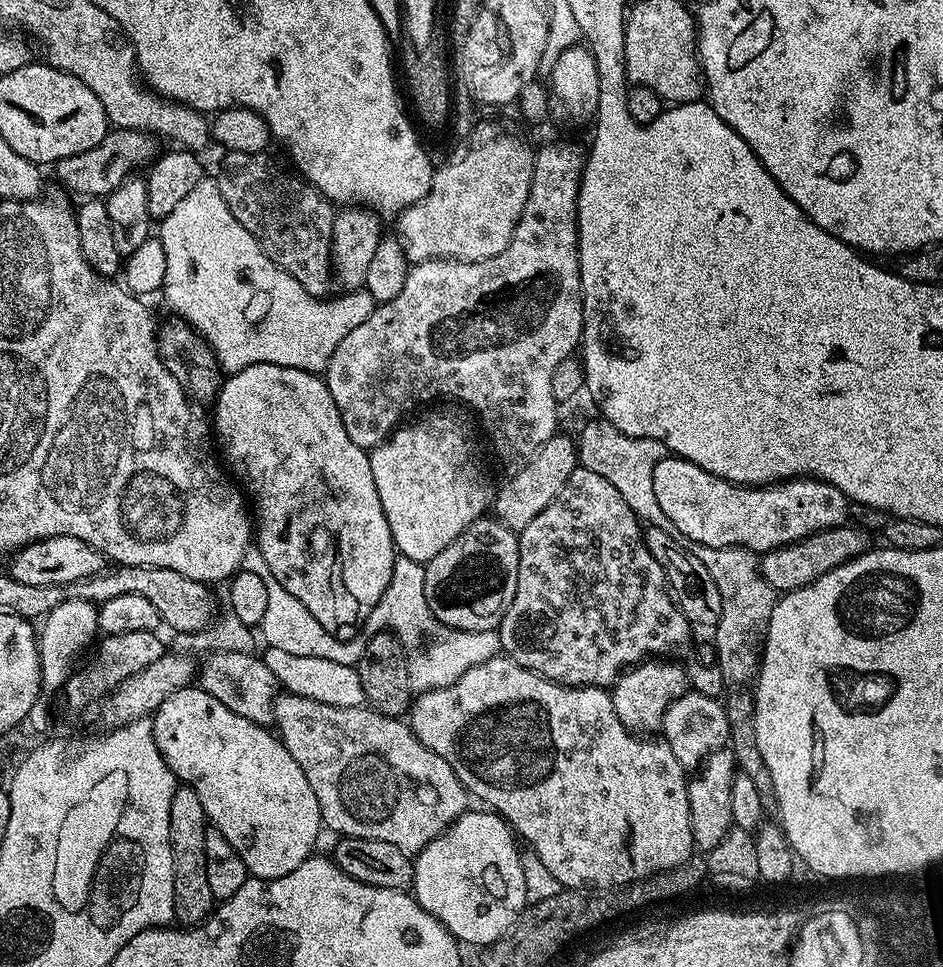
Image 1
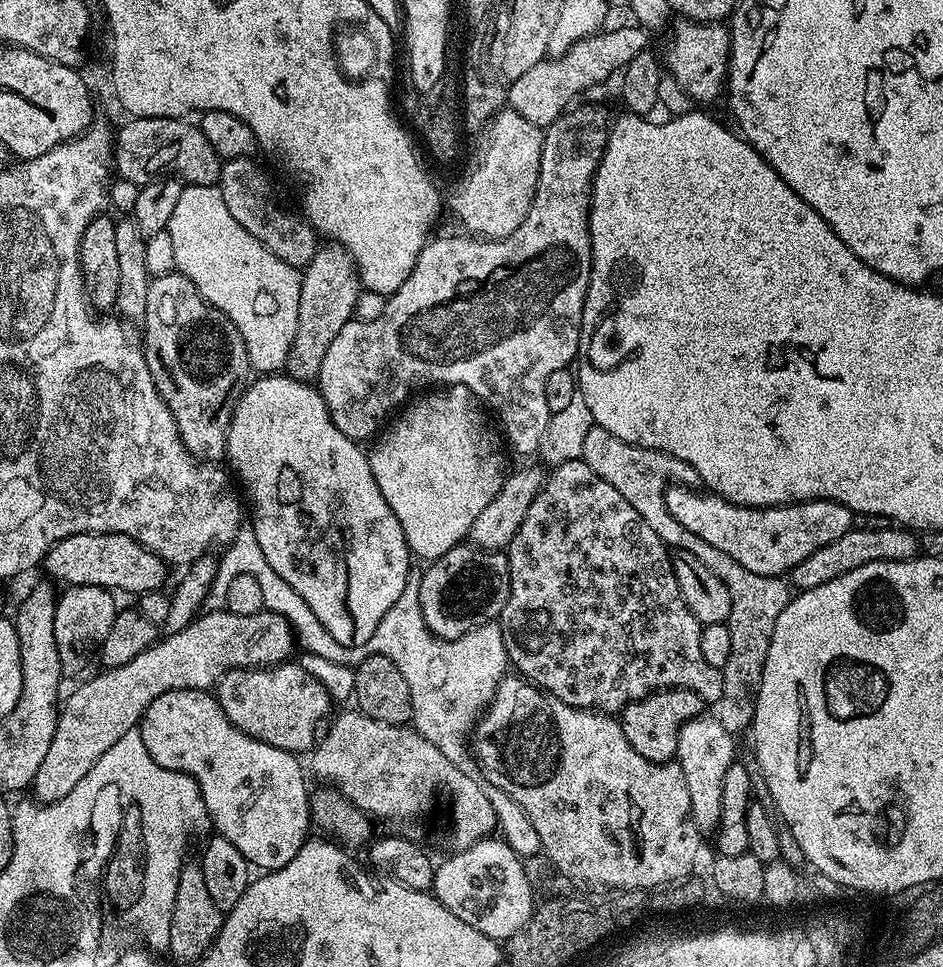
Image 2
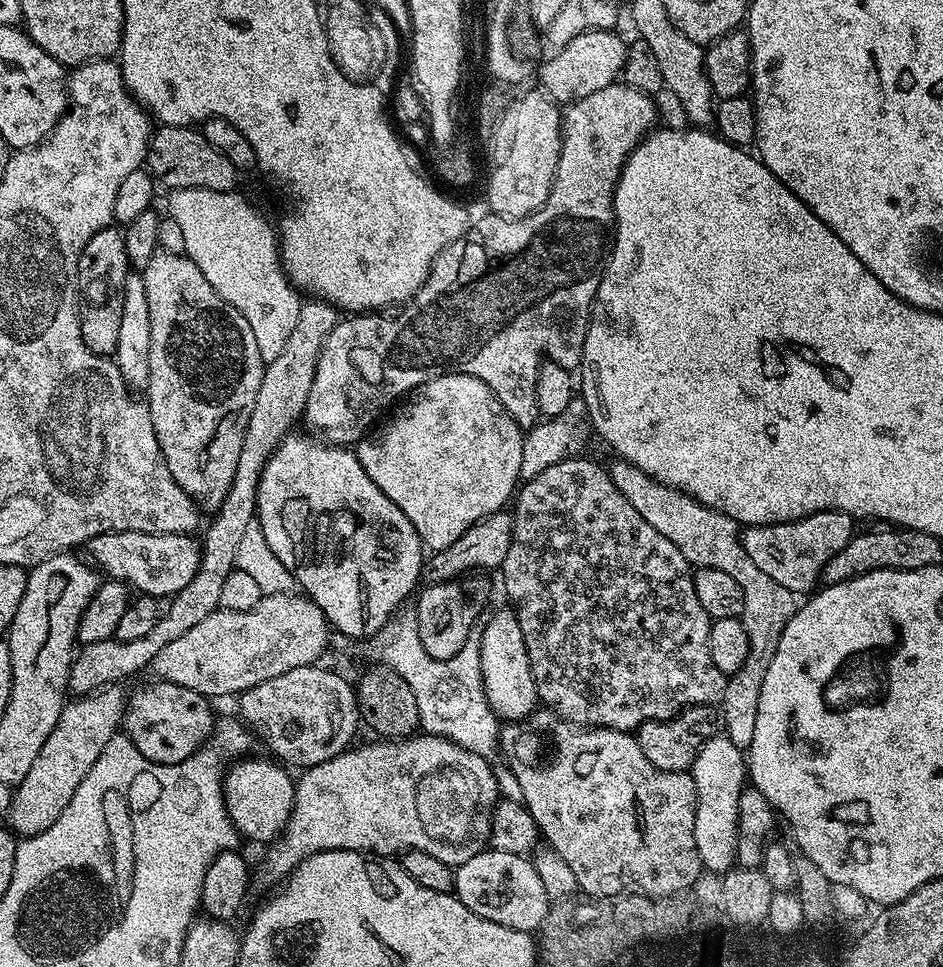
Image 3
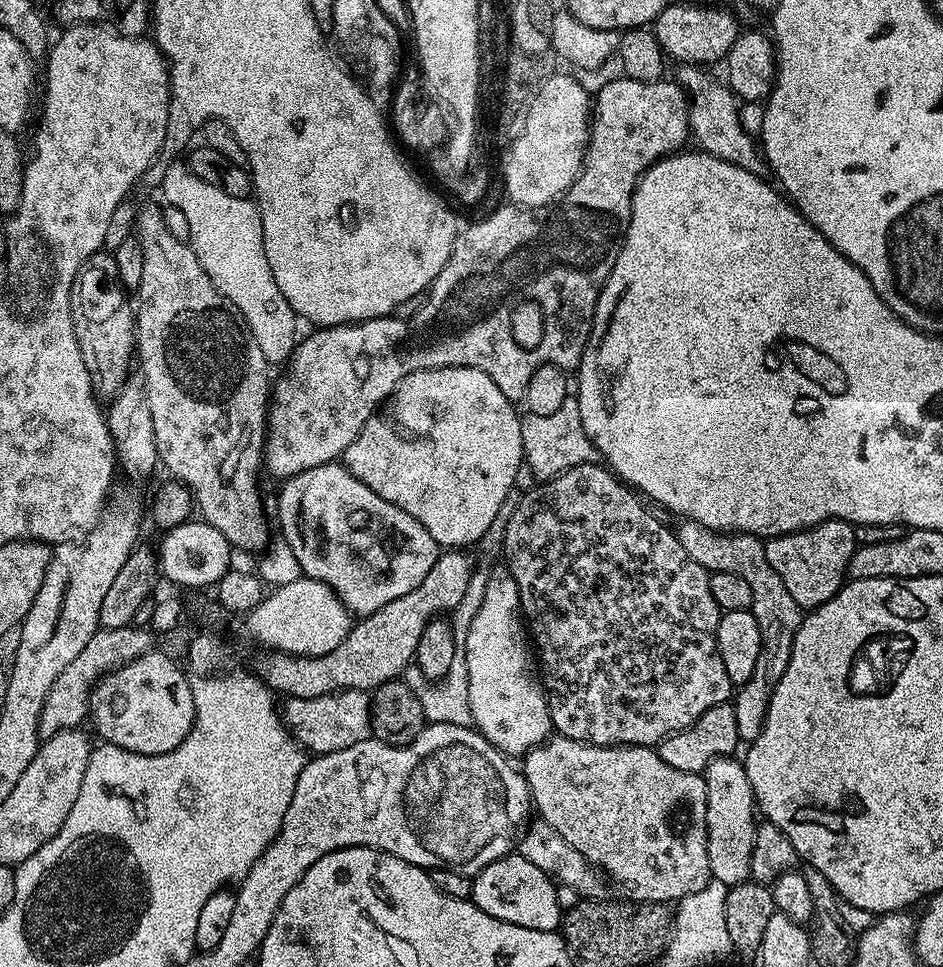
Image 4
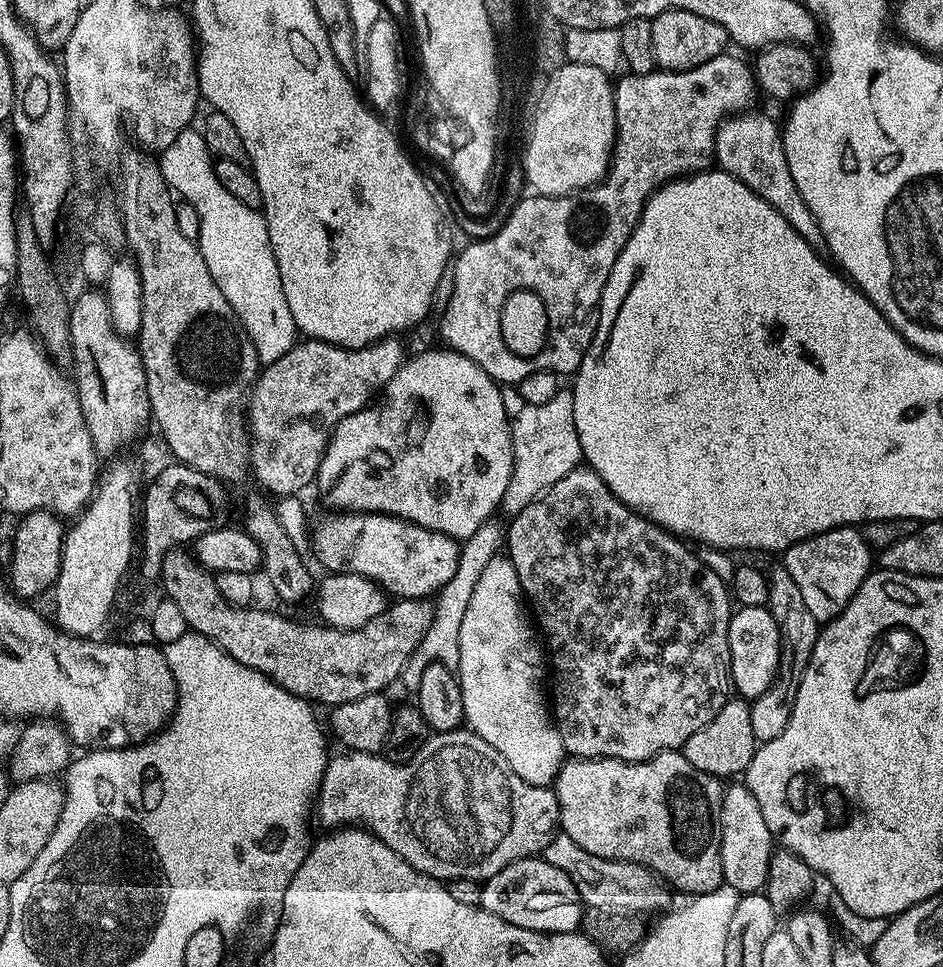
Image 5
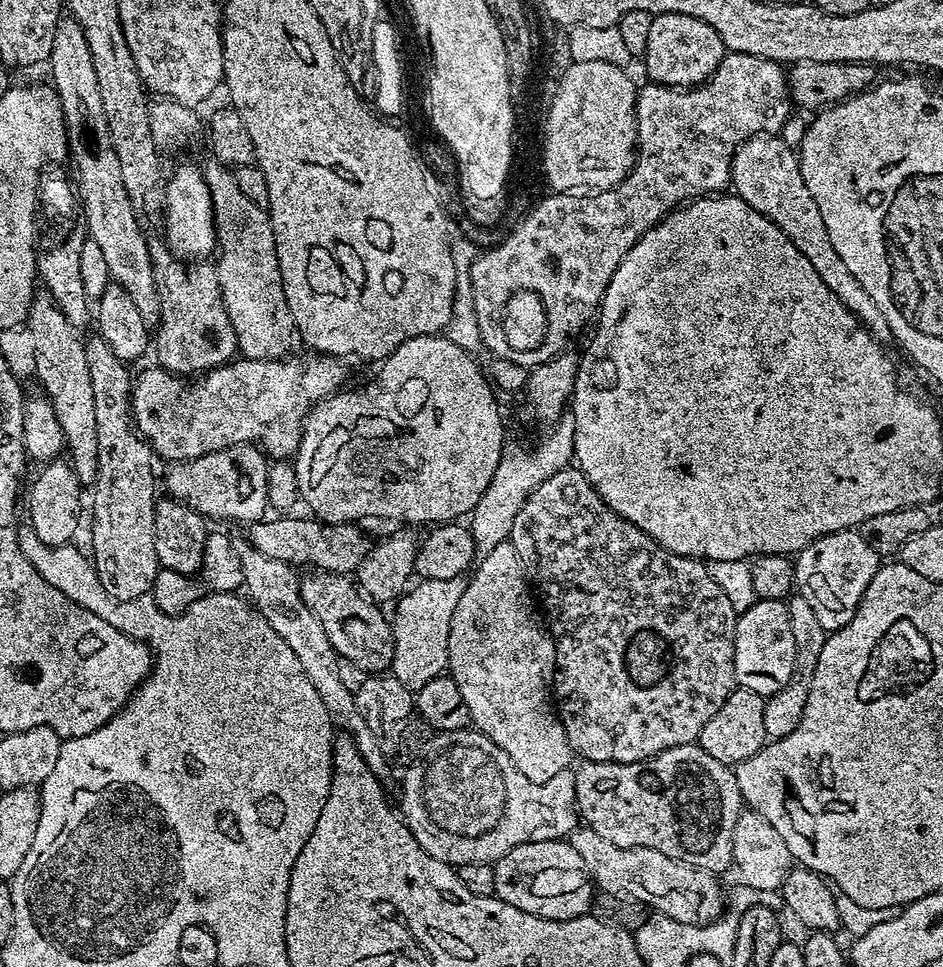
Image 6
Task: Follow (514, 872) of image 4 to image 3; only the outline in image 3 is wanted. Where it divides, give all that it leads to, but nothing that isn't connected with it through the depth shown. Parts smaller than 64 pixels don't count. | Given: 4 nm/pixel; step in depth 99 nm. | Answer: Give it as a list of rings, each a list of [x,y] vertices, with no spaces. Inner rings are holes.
[[[495,850],[479,852],[470,862],[459,865],[454,872],[454,895],[474,914],[510,926],[514,930],[535,933],[543,924],[550,899],[533,861],[528,856],[506,854]]]

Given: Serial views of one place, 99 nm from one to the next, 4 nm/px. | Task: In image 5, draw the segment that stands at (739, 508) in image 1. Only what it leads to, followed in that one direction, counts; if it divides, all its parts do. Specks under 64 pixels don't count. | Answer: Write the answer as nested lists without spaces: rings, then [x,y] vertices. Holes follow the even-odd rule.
[[[852,526],[832,528],[790,546],[782,554],[782,567],[790,574],[790,578],[794,578],[798,590],[802,590],[806,610],[810,610],[818,622],[827,622],[840,615],[854,598],[858,586],[862,586],[873,564],[873,549],[868,547],[863,535]]]

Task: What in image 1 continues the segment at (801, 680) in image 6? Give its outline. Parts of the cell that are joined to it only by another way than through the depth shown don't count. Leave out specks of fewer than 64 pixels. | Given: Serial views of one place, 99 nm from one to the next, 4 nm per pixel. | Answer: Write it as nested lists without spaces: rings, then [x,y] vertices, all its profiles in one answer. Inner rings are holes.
[[[595,419],[586,423],[580,436],[576,438],[579,465],[606,478],[634,510],[637,519],[653,527],[663,527],[667,520],[654,495],[653,474],[656,463],[668,454],[665,444],[656,439],[634,438],[622,434],[608,420]],[[697,544],[691,549],[691,551],[694,554],[694,558],[698,558],[702,562],[702,566],[706,566],[706,570],[710,570],[710,578],[714,578],[714,583],[718,585],[718,594],[722,594],[722,618],[716,623],[714,629],[714,635],[716,635],[716,640],[714,639],[714,647],[716,650],[716,664],[718,665],[720,671],[723,672],[725,681],[727,681],[729,685],[751,685],[753,681],[755,681],[756,677],[760,675],[760,657],[762,655],[762,649],[764,647],[764,639],[766,638],[766,634],[768,633],[768,627],[770,626],[770,614],[774,614],[774,606],[776,605],[778,594],[770,586],[770,582],[766,582],[764,580],[763,574],[760,573],[757,557],[747,550],[741,550],[738,548],[711,548],[710,546],[706,546],[705,544]]]

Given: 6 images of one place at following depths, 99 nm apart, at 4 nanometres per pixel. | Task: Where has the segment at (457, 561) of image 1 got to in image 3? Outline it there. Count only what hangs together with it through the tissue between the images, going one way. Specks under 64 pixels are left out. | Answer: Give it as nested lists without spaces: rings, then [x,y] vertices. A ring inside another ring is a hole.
[[[469,574],[458,580],[444,580],[441,584],[429,583],[428,589],[415,597],[418,638],[422,638],[422,650],[426,650],[430,658],[454,658],[454,654],[458,654],[458,650],[462,650],[464,643],[473,635],[472,627],[480,615],[485,615],[484,607],[492,592],[492,584],[484,576],[487,575]]]

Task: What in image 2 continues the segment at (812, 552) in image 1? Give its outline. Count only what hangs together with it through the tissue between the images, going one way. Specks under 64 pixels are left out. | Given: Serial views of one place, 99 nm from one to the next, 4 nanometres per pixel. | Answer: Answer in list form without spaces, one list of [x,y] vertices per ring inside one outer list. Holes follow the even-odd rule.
[[[853,526],[849,532],[842,534],[842,538],[834,538],[834,542],[830,542],[830,546],[822,546],[822,550],[814,550],[814,554],[810,554],[810,558],[805,558],[802,562],[798,562],[798,566],[792,568],[791,587],[805,592],[814,590],[814,586],[822,586],[822,582],[842,578],[846,574],[850,574],[850,570],[858,570],[858,566],[866,566],[870,562],[915,560],[920,552],[917,533],[903,526],[884,527],[888,528]]]

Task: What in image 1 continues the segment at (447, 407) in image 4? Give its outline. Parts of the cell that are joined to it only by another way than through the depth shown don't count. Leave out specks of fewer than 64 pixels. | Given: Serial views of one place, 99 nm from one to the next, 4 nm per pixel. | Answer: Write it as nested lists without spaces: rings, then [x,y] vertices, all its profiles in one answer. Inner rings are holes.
[[[428,412],[421,420],[407,424],[371,449],[368,461],[397,553],[427,562],[460,539],[475,520],[487,513],[487,508],[489,511],[493,507],[494,484],[484,473],[476,432],[462,413]]]

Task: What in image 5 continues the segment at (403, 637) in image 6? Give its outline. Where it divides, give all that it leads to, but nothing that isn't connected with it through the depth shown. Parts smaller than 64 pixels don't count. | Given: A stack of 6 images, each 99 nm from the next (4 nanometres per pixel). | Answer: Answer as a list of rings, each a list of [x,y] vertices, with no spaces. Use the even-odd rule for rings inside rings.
[[[493,518],[482,522],[470,538],[466,538],[460,544],[459,566],[454,578],[447,583],[446,587],[437,593],[434,600],[432,620],[427,628],[419,645],[415,648],[414,654],[403,668],[401,685],[405,685],[408,691],[414,692],[421,684],[422,674],[425,673],[426,666],[432,664],[444,664],[449,671],[456,671],[458,664],[458,633],[462,626],[463,615],[466,614],[467,603],[474,592],[475,583],[486,568],[490,558],[501,555],[506,544],[506,536],[502,531],[502,524],[499,519]]]

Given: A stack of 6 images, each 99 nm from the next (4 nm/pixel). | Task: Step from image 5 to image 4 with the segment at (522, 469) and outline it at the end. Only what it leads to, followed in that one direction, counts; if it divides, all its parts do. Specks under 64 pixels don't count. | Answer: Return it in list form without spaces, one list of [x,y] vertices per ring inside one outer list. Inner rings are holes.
[[[574,396],[562,402],[561,407],[552,415],[525,415],[521,419],[521,426],[524,458],[539,481],[551,480],[574,466],[601,461],[600,451],[590,442],[582,426],[581,410]]]

